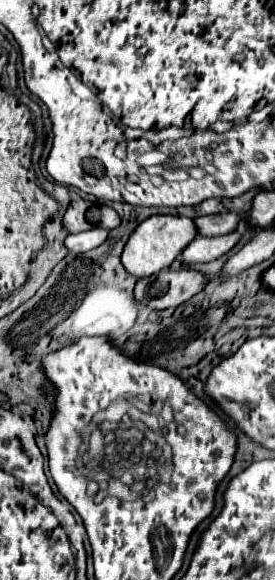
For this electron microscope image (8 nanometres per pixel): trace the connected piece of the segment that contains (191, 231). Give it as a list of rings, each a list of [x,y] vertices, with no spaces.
[[[151,216],[145,222],[141,222],[135,232],[129,236],[125,250],[123,250],[123,266],[137,278],[151,276],[153,272],[159,272],[161,268],[167,268],[183,250],[185,246],[197,236],[197,226],[191,218],[185,216]]]

